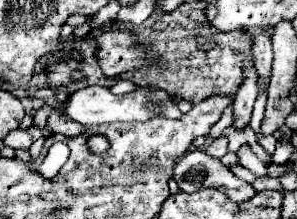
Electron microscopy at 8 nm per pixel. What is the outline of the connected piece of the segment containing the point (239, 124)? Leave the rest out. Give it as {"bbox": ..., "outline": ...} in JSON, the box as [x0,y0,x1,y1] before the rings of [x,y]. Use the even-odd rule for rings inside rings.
{"bbox":[233,60,257,130],"outline":[[[251,60],[245,62],[243,74],[245,74],[245,80],[237,90],[235,104],[233,104],[233,128],[235,130],[243,130],[249,126],[253,104],[257,98],[257,72]]]}

